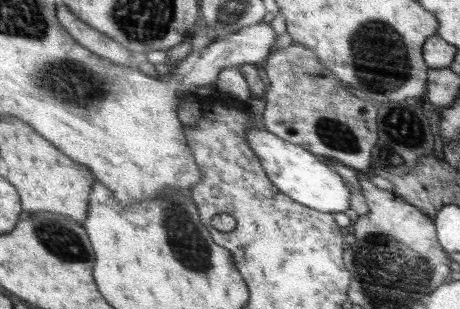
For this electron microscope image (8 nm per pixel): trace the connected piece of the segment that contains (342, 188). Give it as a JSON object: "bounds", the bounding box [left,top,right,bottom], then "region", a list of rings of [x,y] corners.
{"bounds":[250,128,350,214],"region":[[[265,128],[250,129],[250,147],[254,149],[257,156],[263,163],[269,178],[274,185],[288,197],[302,205],[310,206],[314,210],[335,214],[344,212],[350,207],[350,188],[344,178],[338,176],[336,172],[328,168],[328,163],[324,157],[318,157],[306,147],[293,145],[277,137],[276,134],[269,133]]]}

